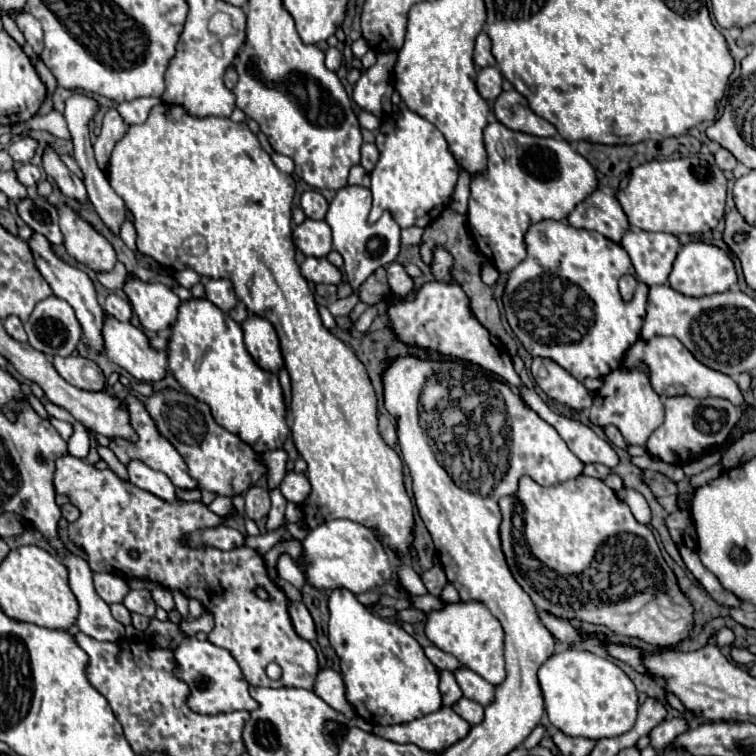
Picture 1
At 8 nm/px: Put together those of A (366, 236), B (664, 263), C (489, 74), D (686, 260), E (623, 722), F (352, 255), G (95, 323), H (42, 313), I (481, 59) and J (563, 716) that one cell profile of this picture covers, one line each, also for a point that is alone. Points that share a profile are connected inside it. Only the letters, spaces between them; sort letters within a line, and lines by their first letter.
A F
B
C
D
E J
G
H
I

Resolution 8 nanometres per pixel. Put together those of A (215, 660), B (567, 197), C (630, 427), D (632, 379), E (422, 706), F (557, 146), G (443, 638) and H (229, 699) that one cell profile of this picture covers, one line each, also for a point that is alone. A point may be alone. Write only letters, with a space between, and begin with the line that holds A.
A H
B F
C D
E
G

